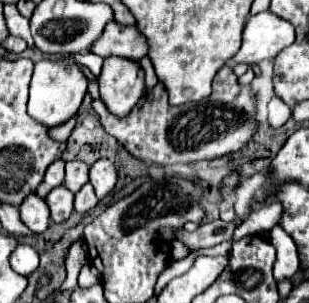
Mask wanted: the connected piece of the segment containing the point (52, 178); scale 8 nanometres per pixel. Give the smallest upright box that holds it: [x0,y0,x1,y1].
[36,160,64,198]

